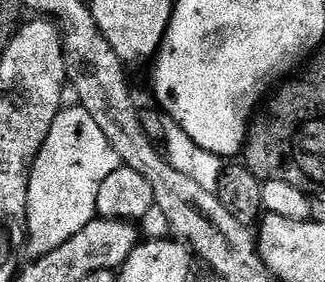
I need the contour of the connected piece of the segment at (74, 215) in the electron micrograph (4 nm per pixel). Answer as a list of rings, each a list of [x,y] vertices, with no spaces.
[[[65,106],[53,118],[49,138],[31,162],[31,177],[27,187],[27,231],[25,249],[28,257],[44,256],[85,230],[97,218],[97,193],[101,182],[121,167],[117,150],[109,146],[109,138],[93,122],[89,110]]]

